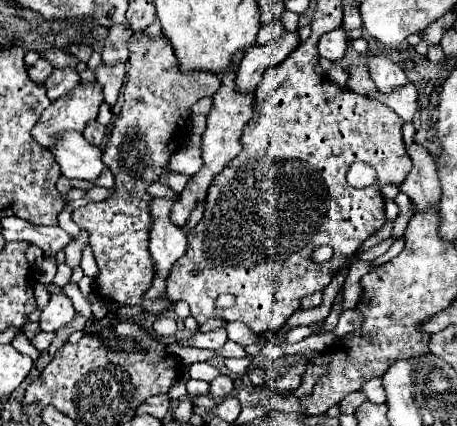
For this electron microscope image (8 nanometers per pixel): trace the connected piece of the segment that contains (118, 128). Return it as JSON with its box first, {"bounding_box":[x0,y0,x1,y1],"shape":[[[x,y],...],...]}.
{"bounding_box":[71,31,219,315],"shape":[[[135,31],[127,47],[129,69],[123,85],[123,109],[103,149],[103,165],[115,175],[113,193],[105,201],[91,201],[75,209],[71,219],[79,229],[89,233],[89,245],[99,267],[93,279],[95,293],[117,305],[141,307],[147,315],[161,315],[169,311],[169,299],[149,301],[143,295],[155,279],[155,265],[149,253],[149,203],[153,197],[147,193],[147,187],[171,173],[169,159],[187,135],[191,105],[201,97],[211,97],[219,89],[219,75],[207,71],[181,73],[175,51],[163,35],[147,37],[145,31]]]}

